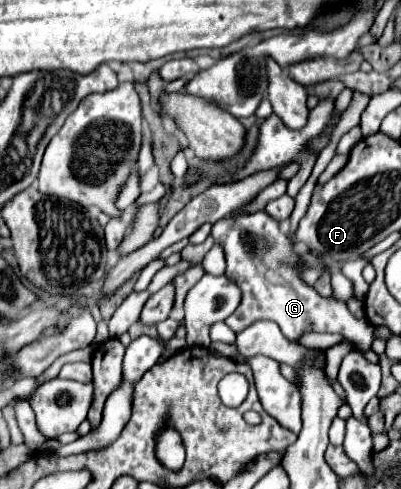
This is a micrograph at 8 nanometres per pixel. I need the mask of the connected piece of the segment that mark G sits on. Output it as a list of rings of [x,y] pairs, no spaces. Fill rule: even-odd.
[[[265,211],[221,219],[213,225],[213,237],[225,249],[225,275],[243,291],[241,305],[225,319],[233,331],[243,331],[259,319],[269,319],[279,325],[289,341],[299,341],[305,333],[339,333],[355,343],[373,341],[373,325],[367,319],[355,319],[343,301],[321,297],[311,285],[301,281],[303,259],[293,251],[293,243],[281,233],[279,223]]]

